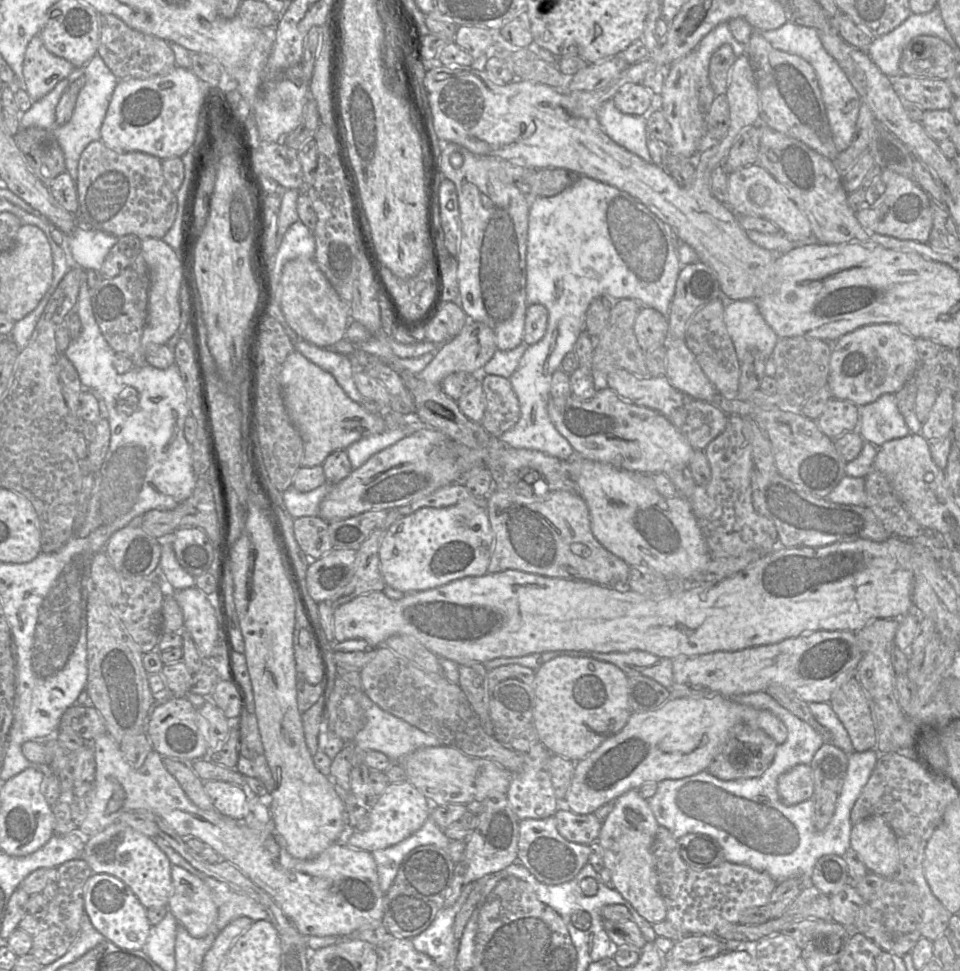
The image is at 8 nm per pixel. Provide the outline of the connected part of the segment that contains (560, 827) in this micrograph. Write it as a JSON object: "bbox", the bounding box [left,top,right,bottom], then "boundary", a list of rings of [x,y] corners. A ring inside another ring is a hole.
{"bbox":[557,810,602,845],"boundary":[[[557,810],[557,830],[566,840],[590,845],[598,840],[602,822],[594,813],[576,814],[570,810]]]}

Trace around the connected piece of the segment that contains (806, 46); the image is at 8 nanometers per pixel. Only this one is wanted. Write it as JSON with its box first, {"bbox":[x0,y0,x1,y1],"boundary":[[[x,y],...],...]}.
{"bbox":[759,21,862,153],"boundary":[[[790,21],[778,29],[759,32],[773,48],[797,55],[806,60],[814,68],[834,144],[839,153],[846,150],[853,139],[862,101],[838,62],[823,47],[820,32],[815,28],[797,25]]]}

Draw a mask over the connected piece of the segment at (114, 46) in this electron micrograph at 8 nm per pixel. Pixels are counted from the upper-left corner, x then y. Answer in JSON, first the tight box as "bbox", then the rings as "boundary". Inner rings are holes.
{"bbox":[97,14,176,80],"boundary":[[[99,14],[100,42],[97,50],[118,80],[147,79],[162,75],[176,66],[174,53],[165,40],[130,28],[112,14]]]}

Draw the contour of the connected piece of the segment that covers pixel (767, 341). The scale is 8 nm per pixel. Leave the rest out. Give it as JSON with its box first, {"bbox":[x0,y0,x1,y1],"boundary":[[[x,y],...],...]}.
{"bbox":[724,300,779,363],"boundary":[[[736,300],[729,302],[724,306],[724,322],[740,363],[749,348],[757,348],[766,359],[771,357],[779,337],[764,320],[756,301]]]}

